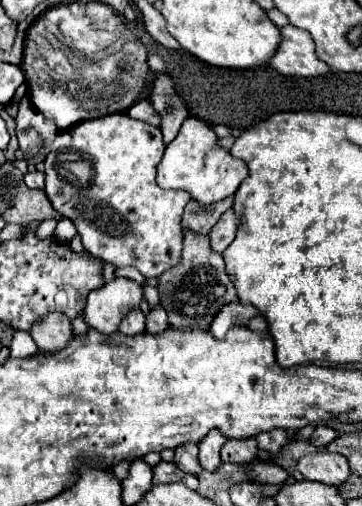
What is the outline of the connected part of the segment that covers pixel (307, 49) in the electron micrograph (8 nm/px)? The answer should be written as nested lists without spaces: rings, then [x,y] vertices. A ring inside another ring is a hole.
[[[292,24],[282,28],[282,44],[276,56],[270,60],[270,66],[284,76],[298,78],[328,76],[332,72],[328,64],[322,64],[322,60],[318,60],[310,34],[294,28]]]

